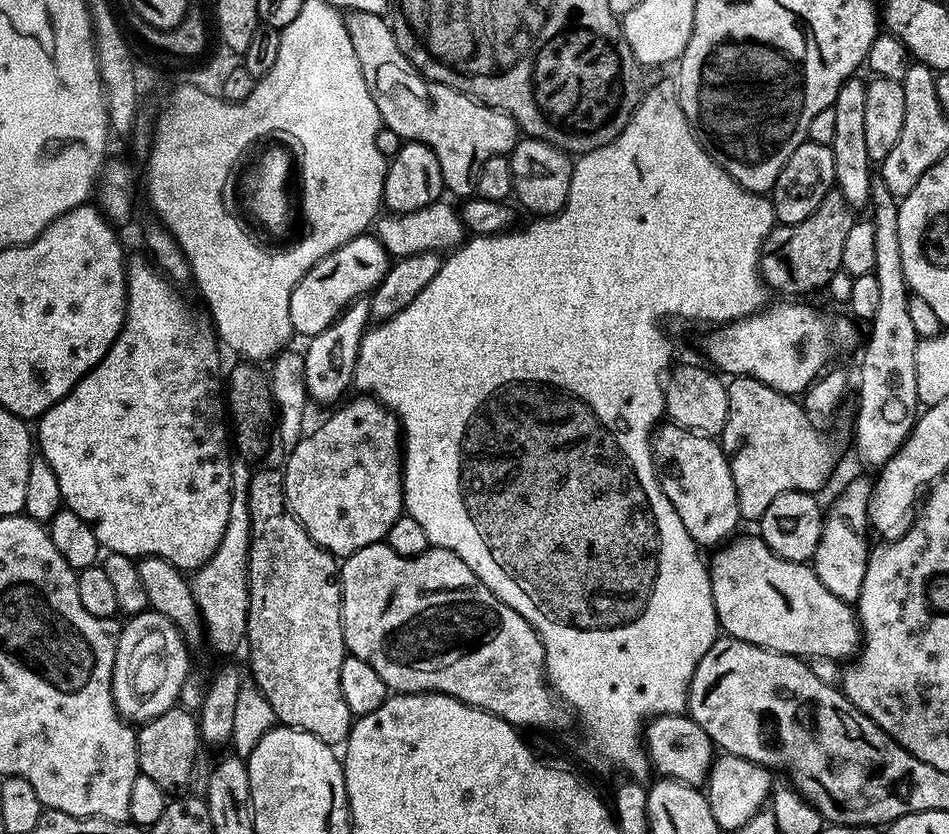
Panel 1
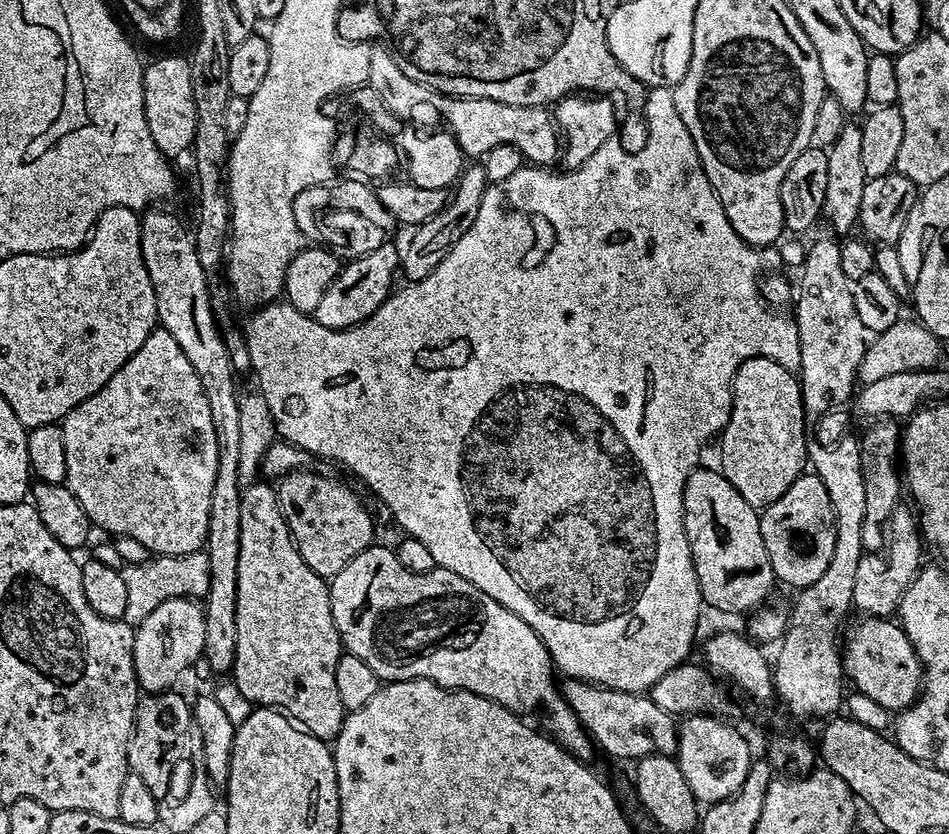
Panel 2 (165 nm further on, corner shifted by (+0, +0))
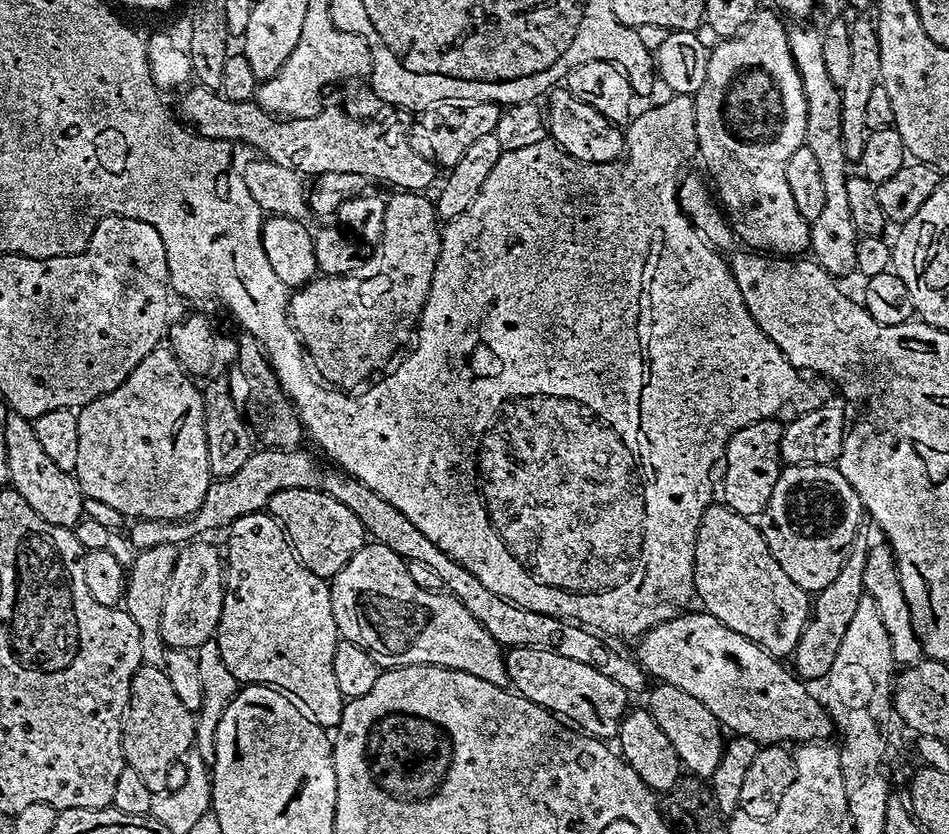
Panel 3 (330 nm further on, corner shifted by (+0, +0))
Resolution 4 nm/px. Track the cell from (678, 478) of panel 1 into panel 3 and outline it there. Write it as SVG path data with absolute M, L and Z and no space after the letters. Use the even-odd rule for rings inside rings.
M723 502L709 504L700 519L694 546L692 587L695 599L700 599L704 603L701 604L703 611L718 618L718 622L722 622L730 630L742 634L742 638L750 638L750 642L764 648L771 656L788 658L796 651L804 627L808 625L809 593L794 586L794 581L787 576L786 570L778 566L774 554L770 554L770 546L766 546L766 538L759 527L749 517L730 510Z

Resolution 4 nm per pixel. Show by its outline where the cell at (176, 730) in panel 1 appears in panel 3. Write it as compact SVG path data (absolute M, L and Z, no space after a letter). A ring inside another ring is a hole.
M141 663L130 682L128 709L124 712L122 750L126 767L135 770L154 794L163 794L169 791L168 775L176 759L189 755L188 747L193 747L195 734L194 713L182 706L164 669Z

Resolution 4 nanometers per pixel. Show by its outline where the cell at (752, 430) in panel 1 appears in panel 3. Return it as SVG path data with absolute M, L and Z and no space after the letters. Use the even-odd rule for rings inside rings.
M779 419L759 420L742 430L738 430L730 438L728 449L722 457L724 468L723 503L730 510L749 518L759 517L770 502L770 494L774 494L774 482L778 482L782 461L780 459L780 443L784 433L784 424Z

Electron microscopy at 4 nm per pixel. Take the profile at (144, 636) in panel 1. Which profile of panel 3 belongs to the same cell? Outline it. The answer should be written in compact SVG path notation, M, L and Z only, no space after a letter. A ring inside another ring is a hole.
M197 539L179 549L173 572L169 576L169 586L166 590L165 602L160 616L160 637L168 648L198 650L206 641L215 637L216 627L220 621L222 606L224 605L226 568L222 563L221 549L219 552L214 545L207 544L204 540L207 539Z

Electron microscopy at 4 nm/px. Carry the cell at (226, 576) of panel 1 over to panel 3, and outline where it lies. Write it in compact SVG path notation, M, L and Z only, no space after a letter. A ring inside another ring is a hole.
M174 544L141 549L133 564L129 565L126 578L123 607L139 628L142 638L142 661L155 668L164 667L167 645L160 637L160 616L165 602L166 590L169 586L169 576L173 572L174 562L177 561L179 547Z

